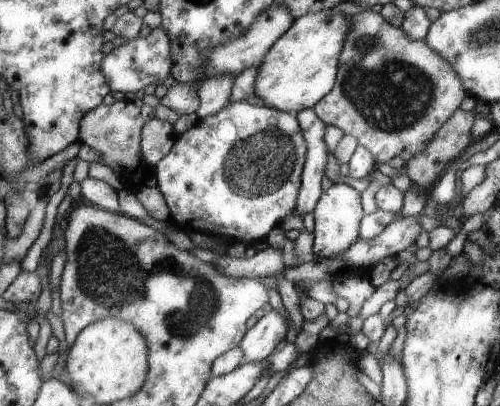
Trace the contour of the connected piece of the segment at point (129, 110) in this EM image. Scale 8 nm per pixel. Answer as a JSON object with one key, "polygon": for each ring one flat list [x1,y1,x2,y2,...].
{"polygon":[[124,99,112,105,103,104,96,107,82,121,81,142,99,150,106,161,105,165,123,175,125,183,129,183,126,189,133,193,145,186,146,171,151,168,143,157,141,146,142,127,146,125,146,120,134,101]]}

